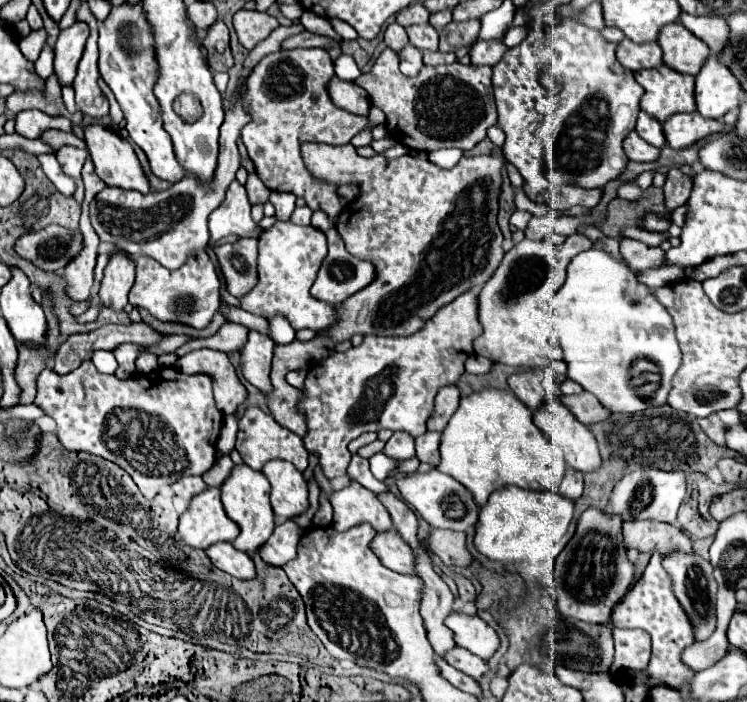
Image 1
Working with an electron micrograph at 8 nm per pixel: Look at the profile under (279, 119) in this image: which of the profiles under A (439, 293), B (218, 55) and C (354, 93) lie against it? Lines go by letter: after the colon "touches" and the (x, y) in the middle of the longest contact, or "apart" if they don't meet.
A: touches (307, 168)
B: apart
C: touches (340, 107)

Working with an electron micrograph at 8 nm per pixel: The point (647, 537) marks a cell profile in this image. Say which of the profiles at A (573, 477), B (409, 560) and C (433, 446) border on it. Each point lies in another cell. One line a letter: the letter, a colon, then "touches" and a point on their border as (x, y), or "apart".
A: apart
B: apart
C: apart

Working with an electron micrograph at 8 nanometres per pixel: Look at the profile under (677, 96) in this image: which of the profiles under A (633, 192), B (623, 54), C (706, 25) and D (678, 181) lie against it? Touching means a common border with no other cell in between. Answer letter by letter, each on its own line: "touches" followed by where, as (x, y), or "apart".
A: apart
B: touches (648, 67)
C: apart
D: apart

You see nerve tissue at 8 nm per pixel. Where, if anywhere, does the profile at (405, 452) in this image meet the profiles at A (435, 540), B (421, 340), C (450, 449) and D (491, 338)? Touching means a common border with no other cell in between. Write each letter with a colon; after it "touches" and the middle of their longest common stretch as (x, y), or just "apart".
A: apart
B: touches (406, 432)
C: apart
D: apart

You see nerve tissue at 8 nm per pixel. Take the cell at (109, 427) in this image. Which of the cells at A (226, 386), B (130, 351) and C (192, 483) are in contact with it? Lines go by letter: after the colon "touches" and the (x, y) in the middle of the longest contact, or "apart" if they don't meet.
A: touches (212, 385)
B: touches (126, 377)
C: touches (187, 476)

